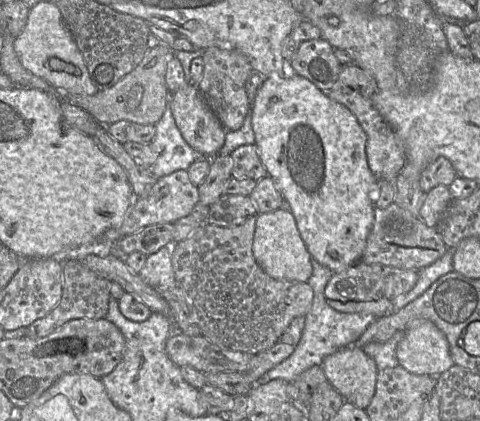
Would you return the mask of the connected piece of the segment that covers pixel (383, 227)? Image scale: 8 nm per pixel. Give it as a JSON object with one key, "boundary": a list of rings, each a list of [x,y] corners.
{"boundary":[[[393,202],[384,209],[375,208],[374,221],[360,261],[405,270],[421,270],[444,256],[446,251],[447,246],[436,228],[428,227],[420,217],[413,216]]]}

